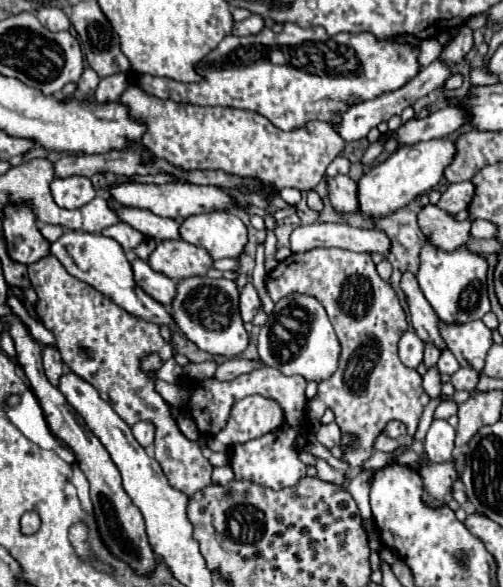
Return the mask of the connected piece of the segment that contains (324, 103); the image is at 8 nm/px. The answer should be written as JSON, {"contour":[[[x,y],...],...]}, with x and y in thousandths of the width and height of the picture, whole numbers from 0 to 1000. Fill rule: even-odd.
{"contour":[[[583,37],[547,58],[523,48],[503,61],[447,61],[392,112],[400,140],[352,140],[280,126],[268,143],[296,164],[400,181],[463,181],[523,194],[559,221],[606,215],[614,204],[658,208],[674,187],[706,174],[750,167],[761,157],[805,147],[833,126],[833,82],[797,78],[781,68],[746,68],[738,58],[654,58],[638,48],[598,48]],[[539,89],[559,89],[563,106],[547,109]]]}

